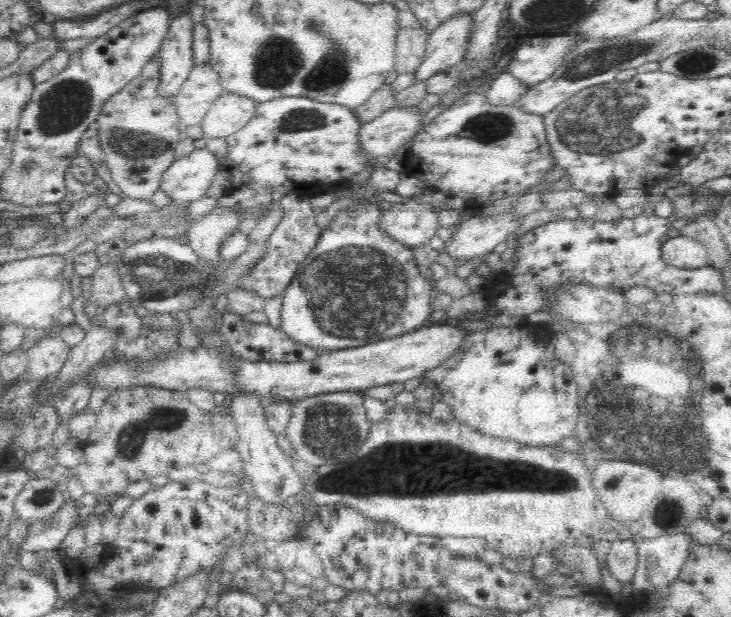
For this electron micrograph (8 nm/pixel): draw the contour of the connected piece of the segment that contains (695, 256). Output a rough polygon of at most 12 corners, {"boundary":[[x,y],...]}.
{"boundary":[[670,234],[661,257],[676,268],[709,266],[706,247]]}

